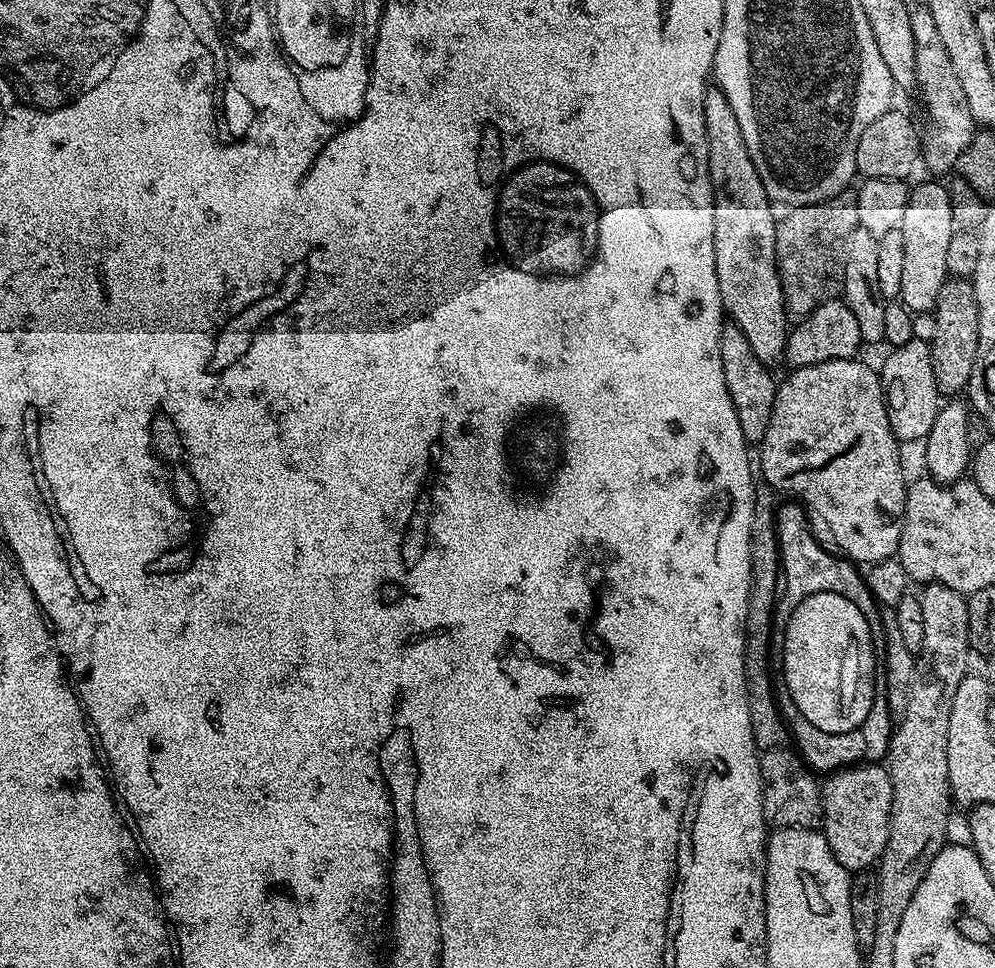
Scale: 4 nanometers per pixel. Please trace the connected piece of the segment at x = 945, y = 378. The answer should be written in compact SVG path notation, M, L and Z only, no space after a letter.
M949 278L944 281L936 303L935 333L931 340L934 382L941 397L956 398L967 389L974 374L978 354L978 306L971 279Z

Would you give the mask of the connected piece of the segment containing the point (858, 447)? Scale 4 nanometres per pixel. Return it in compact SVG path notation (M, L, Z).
M853 358L851 360L831 360L821 364L808 364L804 368L797 368L789 371L789 373L785 380L781 379L779 381L776 397L774 398L774 410L770 414L770 426L758 445L758 451L760 451L758 472L759 475L760 472L764 475L763 483L777 493L789 492L792 495L789 497L803 502L813 513L816 511L820 515L821 522L832 531L832 536L836 539L837 544L835 547L847 559L857 565L871 566L883 560L893 559L900 550L900 535L904 525L904 507L906 506L908 490L906 479L904 480L904 468L900 465L900 448L902 448L902 444L890 430L888 407L884 401L884 387L880 385L877 369L875 367L871 368L868 364L863 364L860 358Z

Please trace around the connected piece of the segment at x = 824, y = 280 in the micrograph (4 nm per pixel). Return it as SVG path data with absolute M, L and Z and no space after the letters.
M849 186L829 200L789 209L784 214L786 216L782 216L777 221L776 268L779 270L780 285L783 287L784 305L791 317L806 317L818 306L839 299L843 295L846 250L849 248L849 240L853 236L854 230L859 227L857 194L858 190Z

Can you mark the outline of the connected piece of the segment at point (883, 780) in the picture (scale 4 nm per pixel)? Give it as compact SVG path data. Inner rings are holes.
M860 762L842 767L822 784L822 831L834 858L849 873L871 869L886 846L892 813L892 783L880 762Z

